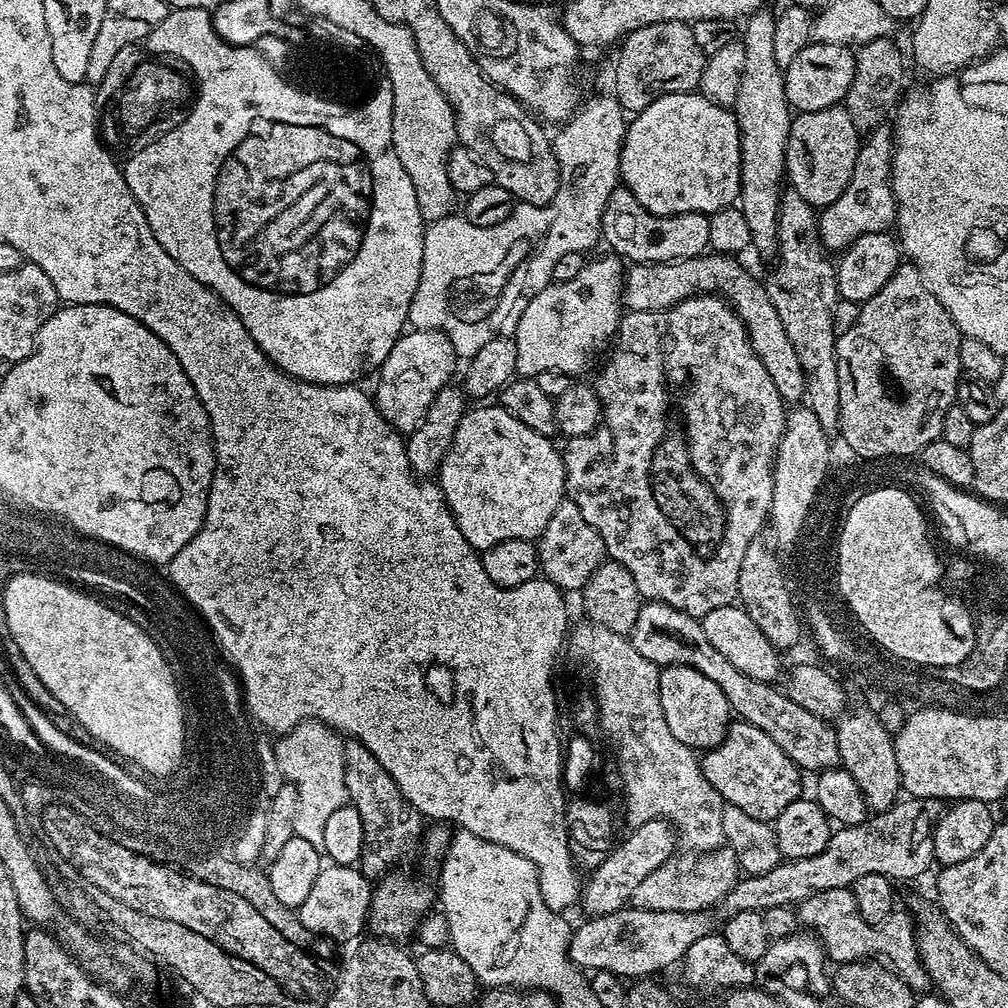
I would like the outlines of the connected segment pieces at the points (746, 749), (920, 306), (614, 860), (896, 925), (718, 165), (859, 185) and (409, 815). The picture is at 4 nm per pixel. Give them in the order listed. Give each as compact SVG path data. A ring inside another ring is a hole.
M737 719L729 723L724 741L716 748L709 748L700 760L706 782L718 790L725 804L738 806L750 818L774 822L790 802L801 799L800 776L802 769L758 726Z
M908 266L908 269L906 268L907 267L903 269L903 272L905 271L904 276L903 272L902 274L892 276L890 282L886 282L886 286L882 286L882 290L878 290L878 294L874 294L874 298L864 301L864 303L860 305L858 322L854 322L854 326L850 326L850 330L839 333L836 338L838 402L840 403L839 433L847 433L848 440L851 440L852 447L859 449L859 451L863 453L900 452L914 456L916 452L925 448L930 442L941 439L944 417L938 414L942 408L940 400L948 400L944 402L955 401L956 387L959 386L962 379L962 369L960 366L960 342L962 337L958 326L952 321L950 314L946 314L942 302L938 302L938 298L934 298L934 294L930 294L930 290L924 285L924 279L919 270L916 269L915 266Z
M651 820L635 825L631 831L597 868L591 869L589 876L592 877L583 881L578 904L579 907L584 907L585 917L614 914L619 908L625 907L631 901L634 890L638 890L638 885L647 876L654 874L654 870L658 870L658 866L669 860L676 850L678 837L667 820Z
M835 888L815 892L798 905L798 920L801 925L813 928L820 937L818 943L833 965L860 961L883 962L909 984L913 990L929 987L928 972L920 960L916 945L916 926L911 915L901 910L893 911L881 924L871 924L858 914L858 902L854 902L851 888Z
M698 90L678 94L662 94L662 98L650 102L650 106L635 113L627 121L624 129L624 145L620 155L620 178L623 187L628 188L630 194L634 194L634 198L638 198L638 202L642 202L642 206L646 206L646 210L650 210L656 216L686 216L690 212L711 214L723 208L733 207L740 199L740 179L742 178L742 146L735 111L731 107L710 102L710 98L706 98Z
M880 125L865 137L858 150L854 174L839 198L819 213L820 240L829 253L840 254L862 234L887 232L896 223L896 199L892 193L893 129Z
M352 738L344 745L344 781L348 791L348 800L353 808L358 810L358 818L362 818L362 854L358 867L369 881L376 882L387 877L395 864L400 864L412 851L417 851L422 840L422 817L418 809L410 806L398 790L398 782L382 770L382 762L366 750L359 740Z

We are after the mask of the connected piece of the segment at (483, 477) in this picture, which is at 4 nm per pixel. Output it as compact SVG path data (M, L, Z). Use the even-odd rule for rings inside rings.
M472 407L465 411L462 422L458 422L458 434L454 434L454 442L440 464L438 473L440 489L458 530L462 530L462 538L466 538L466 542L470 542L470 546L477 550L507 540L535 541L542 530L546 530L546 522L550 522L554 510L558 510L560 501L566 496L561 449L555 448L548 436L538 434L538 430L530 430L526 422L518 422L518 418L514 418L514 414L505 408Z

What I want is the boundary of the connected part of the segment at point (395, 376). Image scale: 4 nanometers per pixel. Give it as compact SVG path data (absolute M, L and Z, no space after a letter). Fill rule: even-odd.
M421 328L405 331L398 342L394 342L394 350L390 350L386 362L378 370L380 381L376 384L374 399L382 418L386 418L386 422L390 422L390 426L394 426L401 434L418 430L438 390L449 387L451 380L448 379L456 363L456 351L445 332Z

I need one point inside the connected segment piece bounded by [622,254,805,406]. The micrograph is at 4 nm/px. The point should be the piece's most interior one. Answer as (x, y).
(646, 287)

